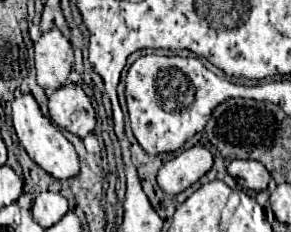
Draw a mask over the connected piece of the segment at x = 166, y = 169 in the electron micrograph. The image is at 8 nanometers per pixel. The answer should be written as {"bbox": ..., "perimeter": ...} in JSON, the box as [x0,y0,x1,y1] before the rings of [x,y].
{"bbox":[158,146,212,194],"perimeter":[[[192,146],[172,160],[168,160],[158,170],[158,186],[166,194],[180,194],[186,188],[190,188],[194,182],[198,182],[208,170],[212,168],[212,154],[206,148]]]}

